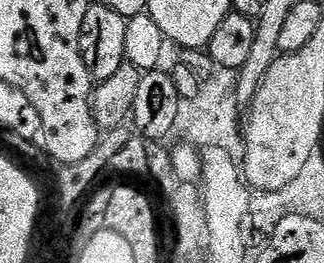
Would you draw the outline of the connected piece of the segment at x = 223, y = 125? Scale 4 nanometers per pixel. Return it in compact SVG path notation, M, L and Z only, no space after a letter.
M218 70L211 80L202 82L195 100L182 101L175 131L178 139L198 148L223 148L237 152L243 146L243 107L237 99L237 71Z

